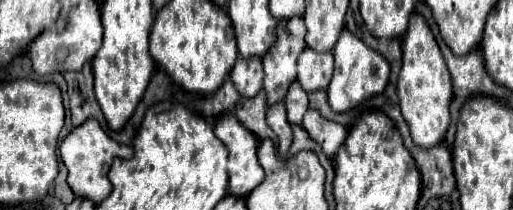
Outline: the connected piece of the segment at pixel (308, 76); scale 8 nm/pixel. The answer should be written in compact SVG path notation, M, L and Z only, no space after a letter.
M305 49L299 57L297 81L305 91L327 89L333 75L333 55Z

